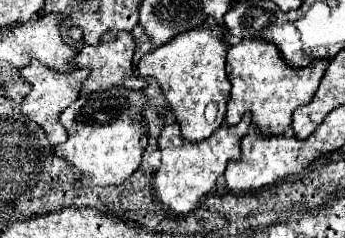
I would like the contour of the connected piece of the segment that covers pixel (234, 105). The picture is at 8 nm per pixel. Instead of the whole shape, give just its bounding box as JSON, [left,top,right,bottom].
[225,38,329,134]

